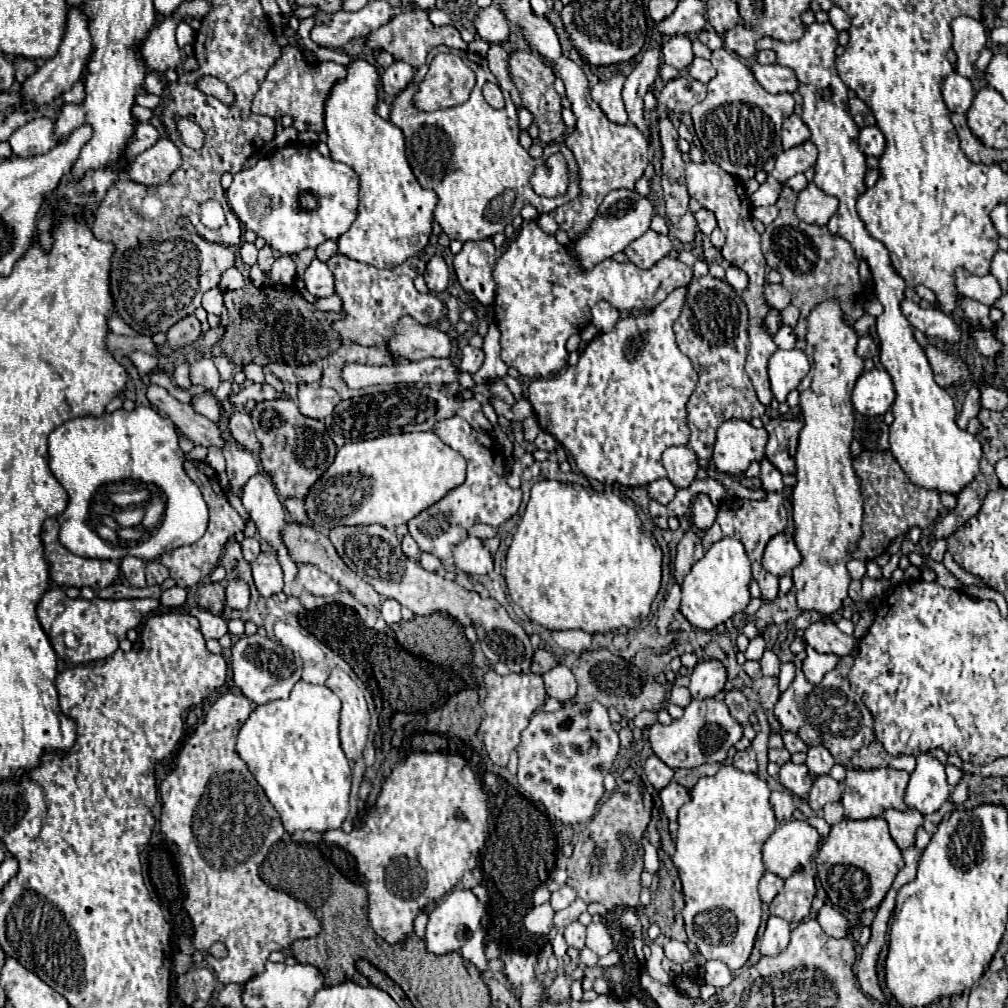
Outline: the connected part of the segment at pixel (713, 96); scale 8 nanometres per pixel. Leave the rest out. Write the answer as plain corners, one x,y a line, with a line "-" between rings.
726,48
714,50
710,62
718,74
708,82
706,100
690,110
694,130
710,160
720,164
720,168
728,174
746,182
754,178
756,172
762,170
764,164
780,150
774,134
782,128
784,118
794,112
794,98
788,92
766,92
756,82
750,68

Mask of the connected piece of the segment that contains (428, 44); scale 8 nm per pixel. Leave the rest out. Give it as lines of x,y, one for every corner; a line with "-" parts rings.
404,10
400,14
396,14
388,24
384,24
382,28
379,28
373,32
370,32
366,38
364,38
364,46
372,48
372,50
384,50
384,52
390,52
394,56
394,60
402,60
414,68
420,68
426,63
426,54
430,48
436,48
440,44
446,44
450,48
458,48
458,50
466,50
466,42
460,38
458,30
454,26
444,26
444,28
438,28
434,26
430,20
428,20
428,12
426,10

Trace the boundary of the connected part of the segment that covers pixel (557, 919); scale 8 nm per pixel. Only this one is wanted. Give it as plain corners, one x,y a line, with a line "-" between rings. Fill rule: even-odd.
576,898
568,908
556,912
556,916
554,916
554,926
556,926
556,928
566,928
566,926
572,924
574,920
578,920
578,916
580,916
582,912
586,912
586,904
584,904
580,898

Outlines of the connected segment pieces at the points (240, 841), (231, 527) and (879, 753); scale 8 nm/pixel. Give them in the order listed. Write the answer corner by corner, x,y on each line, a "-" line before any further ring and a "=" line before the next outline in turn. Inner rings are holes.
232,692
220,696
210,706
208,714
200,720
194,734
184,742
172,774
168,774
160,784
160,830
164,838
178,848
178,860
186,884
184,908
196,930
194,946
198,950
208,950
216,942
222,942
226,946
228,954
224,958
206,956
206,962
214,968
218,980
224,986
230,982
246,984
252,976
264,972
264,964
272,952
280,952
294,940
312,938
320,932
320,922
306,904
288,896
286,892
270,888
258,876
260,864
264,862
270,846
284,836
284,828
264,790
258,786
258,782
234,750
238,730
248,720
250,712
252,702
246,696
=
190,460
184,462
184,470
186,470
186,474
196,482
196,486
202,490
202,496
204,496
204,500
206,500
206,504
208,504
208,508
210,508
210,524
208,524
206,534
204,534
198,542
194,542
194,544
190,544
190,546
180,546
180,548
176,548
176,550
166,552
164,556
160,556
160,562
170,570
172,578
174,578
176,584
182,586
182,588
194,586
194,584
202,582
204,578
208,578
208,574
210,574
210,572
216,568
216,564
218,564
218,558
220,558
220,552
222,552
226,540
228,540
230,536
234,536
236,532
244,530
244,520
242,520
240,514
230,506
226,494
222,492
222,486
220,486
220,482
218,482
216,470
210,468
206,462
190,462
=
806,652
796,654
796,678
790,684
790,688
780,694
780,700
776,702
774,714
784,730
790,730
798,734
808,746
822,744
830,750
836,764
842,764
844,768
882,768
882,766
896,766
904,768
904,762
910,758
894,758
890,756
884,746
874,738
874,718
860,696
856,696
850,690
848,684
848,670
854,662
852,656
840,658
836,668
824,676
820,684
810,684
802,674
802,660
806,658

